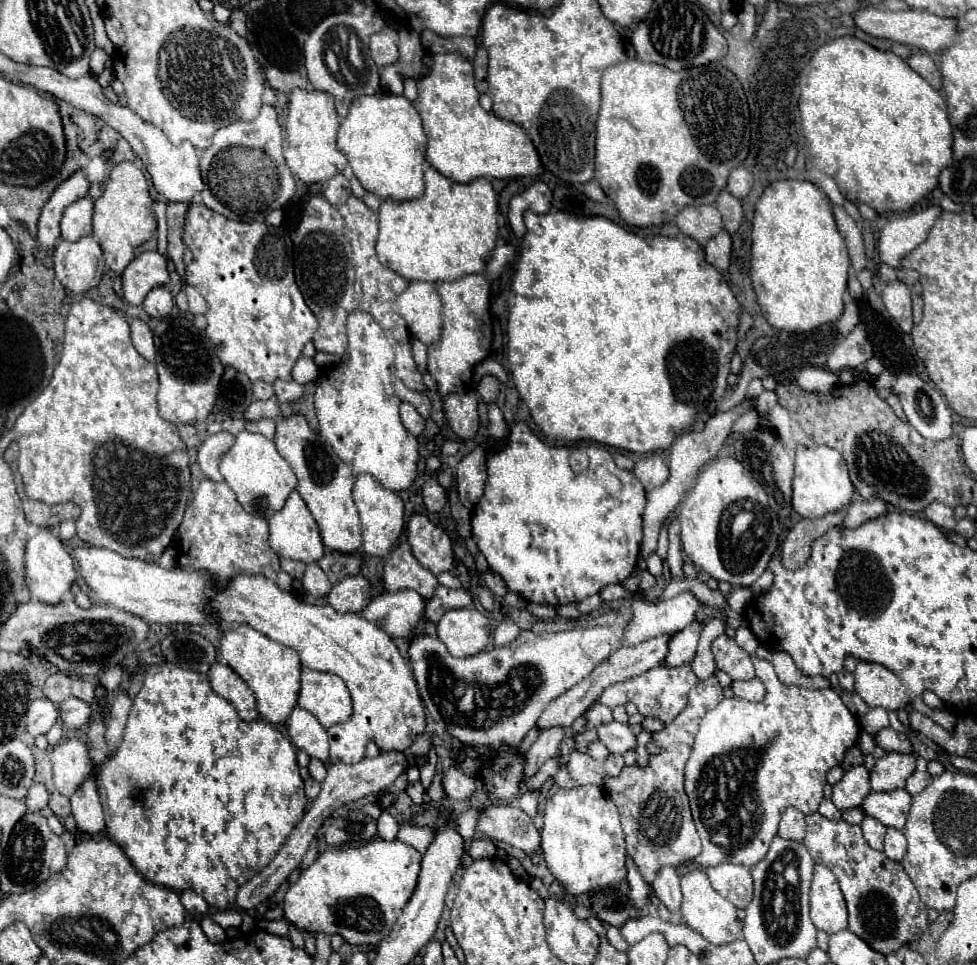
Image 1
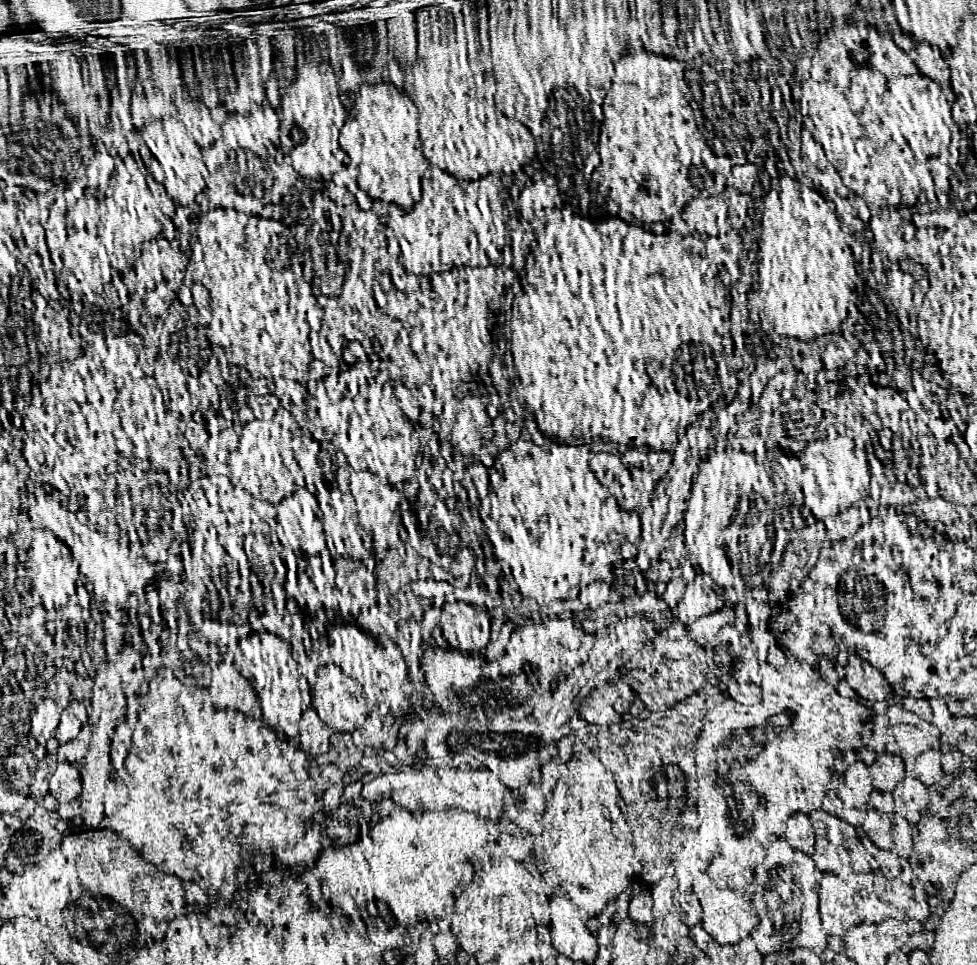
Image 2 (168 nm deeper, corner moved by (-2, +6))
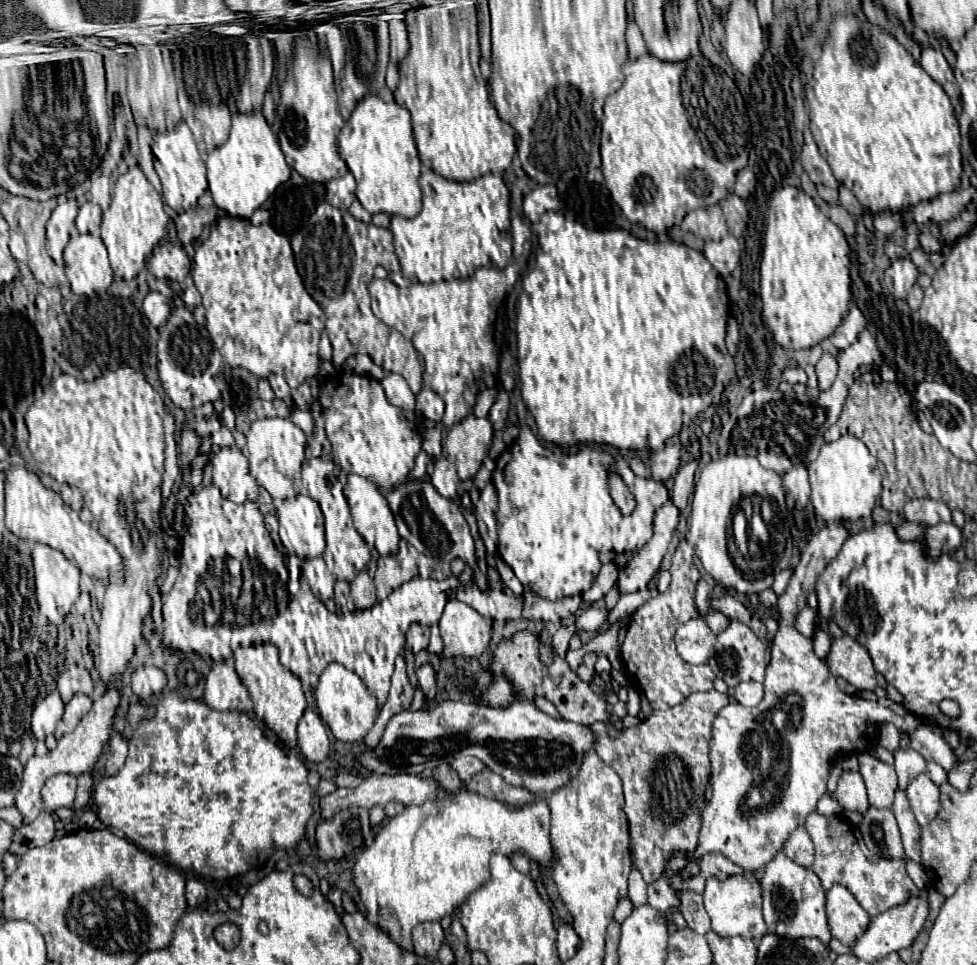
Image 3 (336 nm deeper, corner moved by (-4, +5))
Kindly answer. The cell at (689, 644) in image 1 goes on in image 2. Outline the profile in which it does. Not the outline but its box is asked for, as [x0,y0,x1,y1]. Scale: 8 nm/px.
[690,604,736,644]

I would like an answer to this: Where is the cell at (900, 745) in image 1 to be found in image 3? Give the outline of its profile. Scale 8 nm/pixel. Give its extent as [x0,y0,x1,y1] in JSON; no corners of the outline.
[908,725,956,771]

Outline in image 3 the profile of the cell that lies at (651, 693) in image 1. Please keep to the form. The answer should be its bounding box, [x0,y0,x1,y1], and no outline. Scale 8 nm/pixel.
[622,539,714,709]

